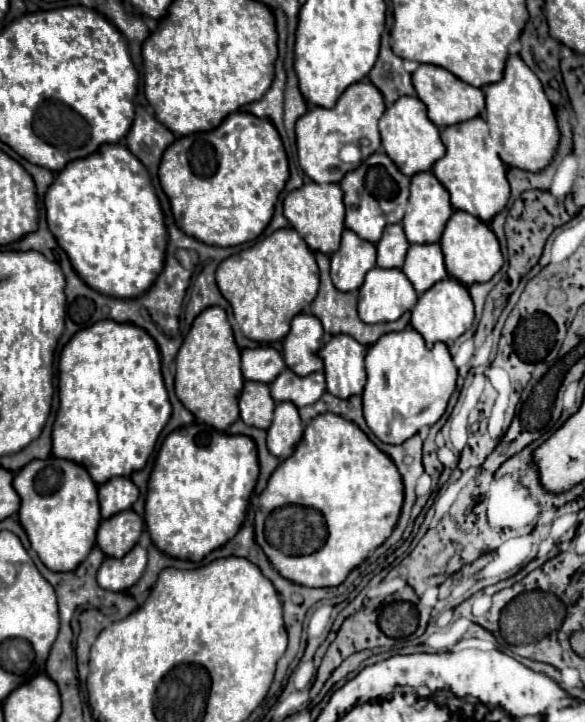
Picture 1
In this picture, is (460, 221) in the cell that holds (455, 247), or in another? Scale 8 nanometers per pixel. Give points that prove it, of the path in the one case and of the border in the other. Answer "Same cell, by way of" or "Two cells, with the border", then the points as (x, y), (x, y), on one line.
Same cell, by way of (461, 248)

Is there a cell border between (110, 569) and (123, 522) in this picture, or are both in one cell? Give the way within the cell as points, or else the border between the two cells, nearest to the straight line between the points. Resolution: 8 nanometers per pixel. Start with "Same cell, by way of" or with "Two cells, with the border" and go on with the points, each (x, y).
Two cells, with the border (106, 556), (115, 558), (125, 557), (137, 544), (141, 543)

